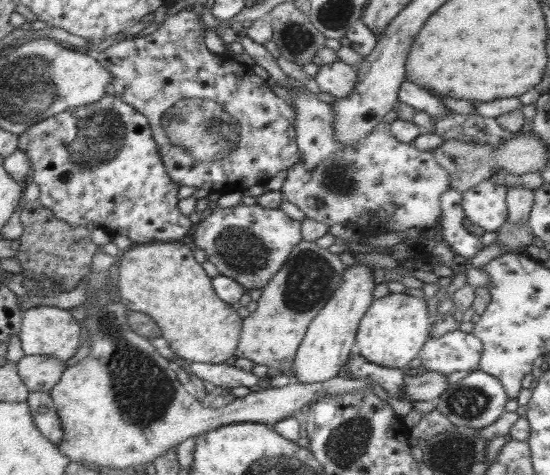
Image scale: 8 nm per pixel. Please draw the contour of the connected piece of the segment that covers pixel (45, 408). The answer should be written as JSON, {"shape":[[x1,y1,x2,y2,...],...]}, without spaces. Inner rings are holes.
{"shape":[[30,392,25,402,38,431,41,431,44,438,59,446,64,437,63,429,49,392]]}

